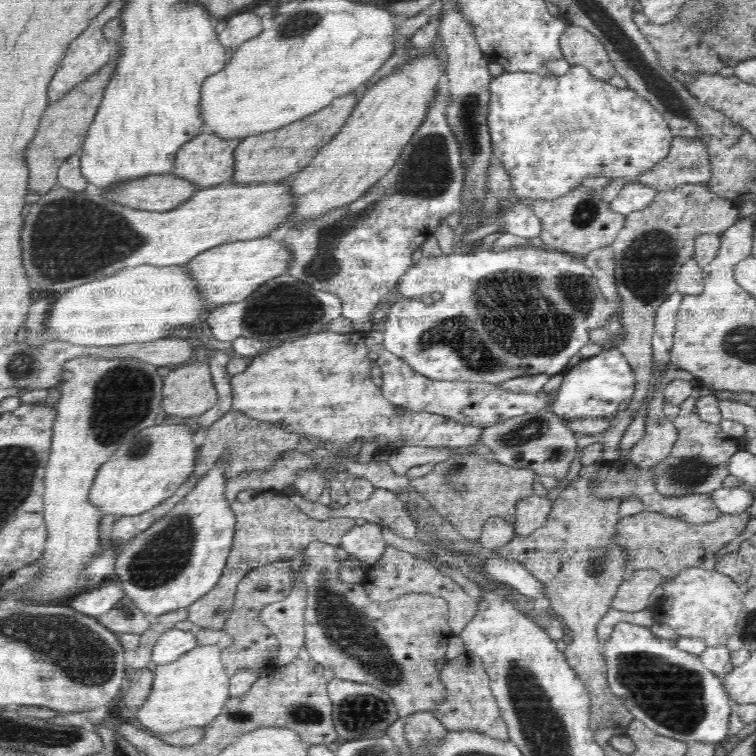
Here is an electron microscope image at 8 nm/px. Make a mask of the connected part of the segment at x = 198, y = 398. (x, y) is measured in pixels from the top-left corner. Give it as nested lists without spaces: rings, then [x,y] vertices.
[[[189,361],[184,365],[175,366],[163,378],[163,401],[161,408],[165,414],[176,419],[186,420],[208,412],[217,401],[217,390],[208,362]]]

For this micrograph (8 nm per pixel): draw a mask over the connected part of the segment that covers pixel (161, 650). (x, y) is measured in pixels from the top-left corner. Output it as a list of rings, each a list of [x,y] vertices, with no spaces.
[[[174,626],[158,637],[153,646],[151,660],[157,665],[171,663],[198,645],[195,629],[184,631]]]

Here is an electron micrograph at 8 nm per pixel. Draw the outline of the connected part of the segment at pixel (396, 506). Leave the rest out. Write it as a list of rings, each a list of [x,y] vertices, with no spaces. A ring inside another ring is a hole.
[[[375,489],[372,496],[370,496],[368,500],[364,500],[363,502],[351,501],[349,504],[346,504],[346,506],[341,506],[340,508],[334,509],[329,508],[329,506],[321,504],[318,501],[306,501],[299,492],[294,492],[294,494],[291,494],[290,499],[304,512],[304,514],[316,520],[323,521],[328,518],[340,519],[346,517],[354,520],[362,518],[367,520],[367,522],[376,523],[380,526],[388,526],[394,534],[397,534],[402,538],[408,538],[408,540],[416,538],[416,524],[414,521],[410,520],[406,506],[399,499],[397,499],[396,493],[386,489]]]

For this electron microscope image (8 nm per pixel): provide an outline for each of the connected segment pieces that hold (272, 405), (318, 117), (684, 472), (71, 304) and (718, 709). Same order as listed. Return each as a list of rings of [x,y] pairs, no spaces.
[[[324,330],[319,333],[310,333],[308,336],[302,335],[299,336],[295,341],[285,342],[284,344],[276,344],[274,347],[271,347],[268,350],[265,350],[260,355],[256,355],[252,362],[244,369],[244,372],[240,374],[235,374],[230,379],[230,386],[232,387],[232,410],[241,412],[245,414],[248,418],[253,418],[254,420],[259,420],[260,422],[271,422],[271,424],[276,424],[282,426],[282,424],[288,424],[292,430],[292,433],[300,434],[299,437],[306,437],[314,440],[328,440],[328,444],[331,444],[337,449],[346,447],[349,449],[353,446],[354,442],[360,438],[360,444],[363,446],[367,443],[367,440],[376,439],[376,445],[378,448],[381,448],[383,451],[389,451],[389,449],[398,450],[404,446],[418,446],[418,447],[428,447],[430,449],[444,449],[444,448],[468,448],[476,445],[479,442],[479,438],[482,434],[482,427],[480,426],[468,426],[450,418],[446,418],[442,415],[436,415],[432,413],[427,413],[424,411],[412,412],[411,410],[403,409],[403,407],[397,407],[393,405],[389,400],[383,397],[382,391],[378,390],[378,387],[372,378],[370,378],[370,366],[374,361],[370,361],[366,354],[370,352],[369,348],[366,346],[365,340],[369,335],[369,331],[356,332],[355,330],[352,333],[348,334],[334,334],[333,331]]]
[[[349,93],[348,96],[336,98],[331,105],[318,112],[286,126],[241,139],[234,151],[234,174],[230,181],[236,184],[262,184],[288,180],[308,166],[320,149],[340,132],[358,102],[356,96]]]
[[[706,385],[696,387],[692,394],[682,404],[679,404],[680,411],[672,420],[678,432],[676,444],[672,446],[672,452],[664,457],[662,462],[658,462],[650,469],[657,492],[666,497],[706,494],[722,488],[723,481],[729,475],[727,462],[740,450],[736,438],[725,435],[720,424],[710,424],[700,420],[695,411],[696,400],[704,395],[712,395],[712,391],[714,390]]]
[[[185,264],[178,266],[136,266],[136,268],[124,268],[116,272],[114,276],[102,278],[98,282],[88,282],[82,286],[76,286],[52,304],[48,311],[46,326],[56,332],[58,340],[78,344],[78,346],[112,347],[130,343],[150,342],[159,338],[170,336],[176,328],[183,324],[192,323],[199,316],[204,317],[210,310],[201,296],[200,288],[187,274]]]
[[[618,622],[601,655],[607,666],[607,683],[612,694],[623,700],[635,719],[660,736],[685,743],[706,742],[720,744],[729,734],[729,720],[736,704],[726,693],[721,676],[710,672],[699,656],[680,650],[671,640],[660,638],[647,626]]]

